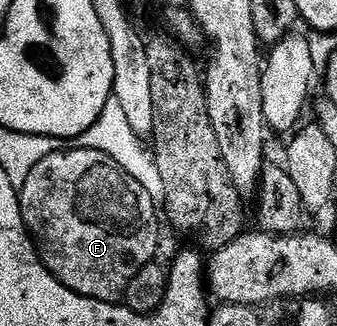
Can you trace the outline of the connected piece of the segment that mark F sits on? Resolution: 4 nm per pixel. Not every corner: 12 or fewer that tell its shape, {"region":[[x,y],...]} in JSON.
{"region":[[45,156],[17,193],[45,268],[118,303],[159,234],[113,156]]}

